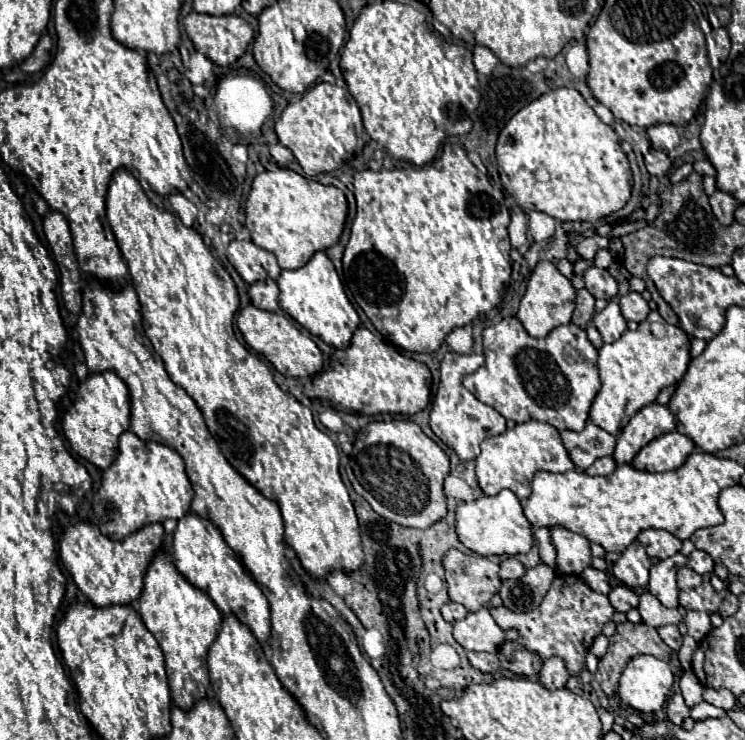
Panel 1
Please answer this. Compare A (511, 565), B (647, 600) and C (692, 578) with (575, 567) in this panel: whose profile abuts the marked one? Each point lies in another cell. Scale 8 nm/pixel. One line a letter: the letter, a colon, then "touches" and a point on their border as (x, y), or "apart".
A: apart
B: apart
C: apart

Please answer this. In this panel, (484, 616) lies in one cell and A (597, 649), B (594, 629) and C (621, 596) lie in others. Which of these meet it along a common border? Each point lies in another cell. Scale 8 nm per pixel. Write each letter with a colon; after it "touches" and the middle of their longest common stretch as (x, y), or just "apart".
A: apart
B: touches (495, 620)
C: apart

